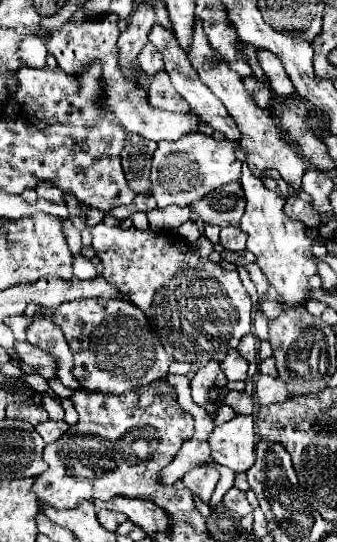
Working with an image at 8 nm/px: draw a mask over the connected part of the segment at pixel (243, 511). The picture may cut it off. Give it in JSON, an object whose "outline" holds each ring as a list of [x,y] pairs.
{"outline":[[[232,487],[232,489],[222,497],[222,505],[230,511],[230,515],[232,515],[234,519],[240,519],[240,517],[252,513],[252,505],[248,503],[246,493],[242,493],[242,491],[236,489],[236,487]]]}

